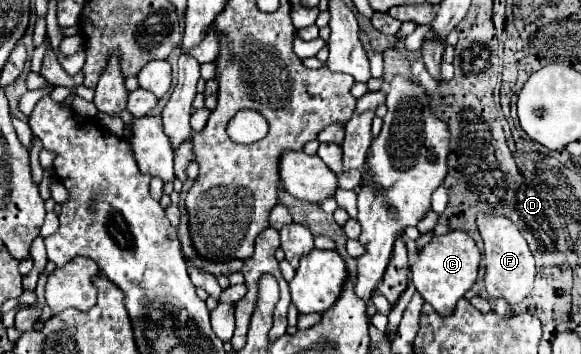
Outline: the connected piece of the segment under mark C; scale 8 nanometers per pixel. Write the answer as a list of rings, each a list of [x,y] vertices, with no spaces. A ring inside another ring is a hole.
[[[452,230],[444,236],[432,236],[418,256],[418,262],[410,266],[412,282],[420,296],[436,308],[442,316],[452,314],[456,302],[472,288],[478,278],[480,268],[480,250],[476,242],[462,230]]]

